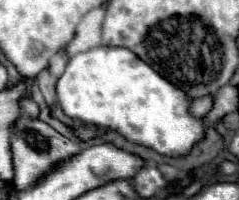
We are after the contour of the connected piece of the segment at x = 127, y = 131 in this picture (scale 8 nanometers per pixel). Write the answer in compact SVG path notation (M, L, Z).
M97 46L73 56L55 90L59 106L69 118L115 130L129 142L149 146L165 156L185 156L205 136L203 122L187 112L185 94L127 48Z

